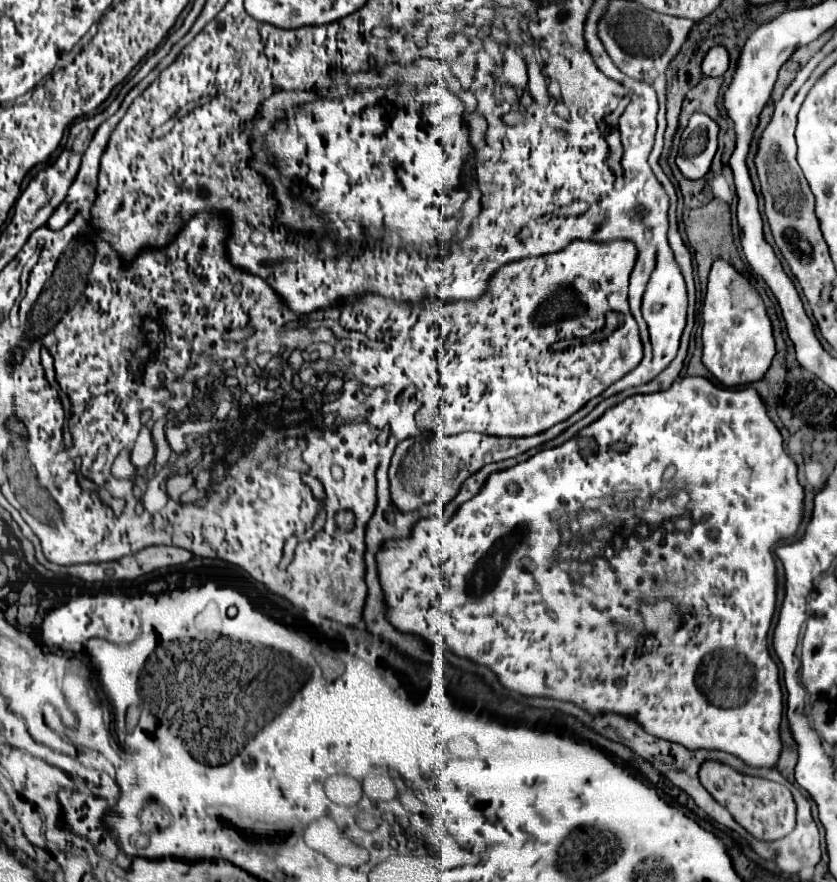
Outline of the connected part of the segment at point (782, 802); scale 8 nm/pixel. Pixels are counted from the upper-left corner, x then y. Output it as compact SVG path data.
M714 761L702 765L700 781L706 791L732 813L734 821L738 821L752 837L758 837L760 841L778 841L786 837L796 825L796 803L792 799L792 793L780 783L746 777L736 773L728 765L720 765Z

